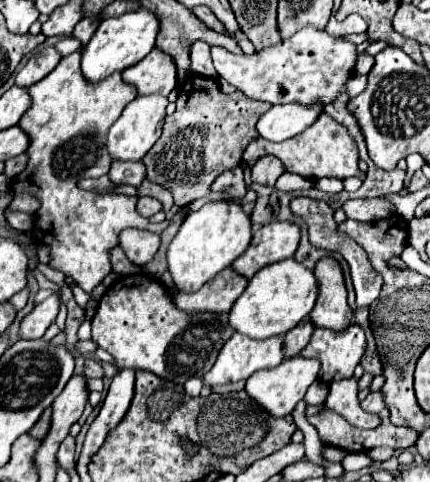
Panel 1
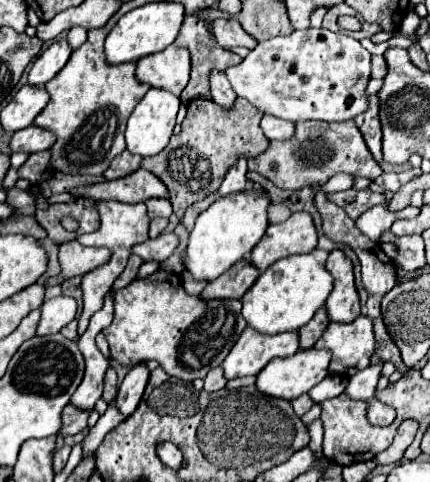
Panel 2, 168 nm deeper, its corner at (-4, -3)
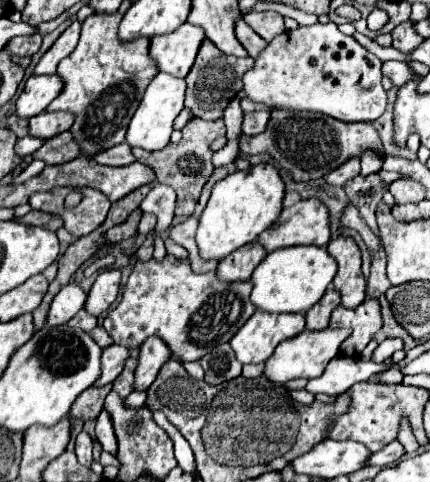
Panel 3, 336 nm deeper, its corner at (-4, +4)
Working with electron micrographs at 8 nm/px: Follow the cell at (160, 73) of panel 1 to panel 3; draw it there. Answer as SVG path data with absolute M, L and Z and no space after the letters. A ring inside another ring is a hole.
M182 24L170 34L162 34L150 40L150 56L156 60L160 72L168 72L176 78L184 78L196 58L196 52L204 40L204 32L198 26Z

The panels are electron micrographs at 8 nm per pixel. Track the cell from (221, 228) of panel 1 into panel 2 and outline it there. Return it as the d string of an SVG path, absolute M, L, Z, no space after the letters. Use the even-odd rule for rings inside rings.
M264 189L258 193L238 191L226 197L218 197L204 213L200 213L186 247L188 253L186 269L194 275L194 279L212 281L224 271L228 271L236 261L246 257L266 233L268 205L270 205L270 197Z

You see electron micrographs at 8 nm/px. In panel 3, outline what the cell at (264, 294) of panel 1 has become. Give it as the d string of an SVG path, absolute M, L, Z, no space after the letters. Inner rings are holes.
M290 246L270 252L254 270L250 282L254 284L250 300L256 310L268 314L304 314L324 294L326 286L336 276L336 260L318 246Z

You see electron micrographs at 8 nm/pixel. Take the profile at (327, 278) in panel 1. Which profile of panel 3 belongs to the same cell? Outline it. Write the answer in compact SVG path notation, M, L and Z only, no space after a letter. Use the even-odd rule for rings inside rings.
M338 236L336 240L330 240L326 246L328 254L338 262L338 274L332 282L334 288L342 296L344 308L356 308L364 302L364 276L360 270L360 250L352 238Z

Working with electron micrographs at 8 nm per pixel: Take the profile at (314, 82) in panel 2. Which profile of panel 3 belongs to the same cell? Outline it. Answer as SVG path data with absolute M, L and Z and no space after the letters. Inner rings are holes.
M334 22L300 26L296 30L286 30L276 36L264 52L254 60L254 68L244 74L244 96L254 102L260 102L268 108L288 108L304 112L320 112L342 122L372 122L382 116L386 108L386 90L382 88L380 60L360 46L352 36L346 36L338 30Z

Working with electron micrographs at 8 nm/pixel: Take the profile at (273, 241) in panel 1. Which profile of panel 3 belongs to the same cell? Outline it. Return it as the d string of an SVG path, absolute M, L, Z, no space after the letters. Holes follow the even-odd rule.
M316 198L300 200L294 206L284 208L276 224L258 236L258 242L266 252L298 244L326 246L328 240L328 208Z

